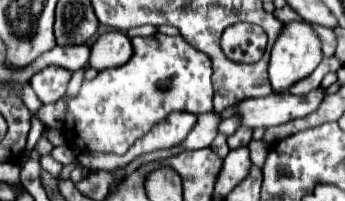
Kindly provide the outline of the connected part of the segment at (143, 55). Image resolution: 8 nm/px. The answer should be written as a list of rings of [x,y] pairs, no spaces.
[[[180,35],[132,37],[132,57],[122,67],[104,69],[92,81],[84,81],[80,93],[68,101],[68,143],[86,151],[124,155],[136,139],[172,111],[200,115],[212,111],[212,67],[208,55],[190,47]]]

